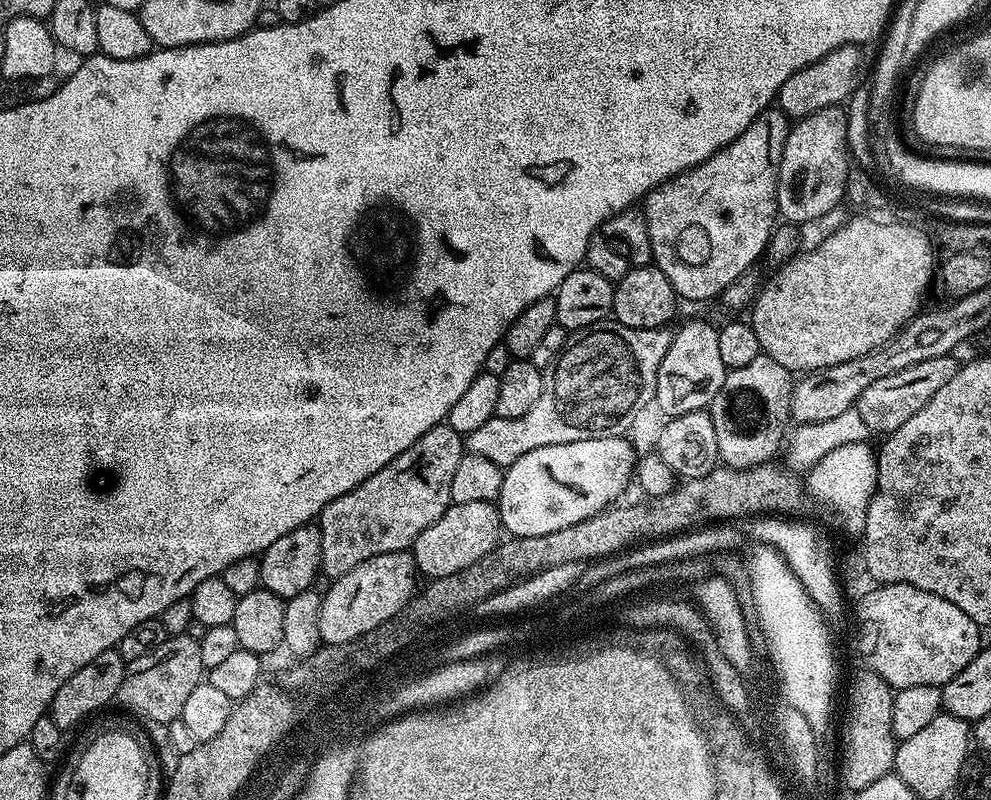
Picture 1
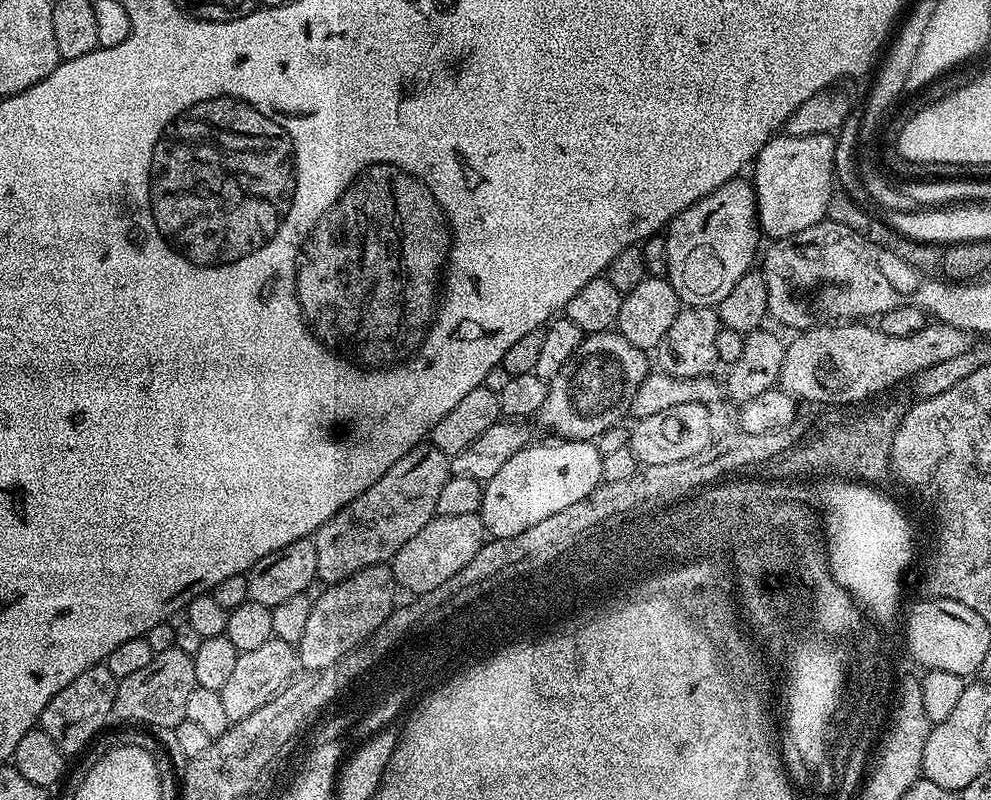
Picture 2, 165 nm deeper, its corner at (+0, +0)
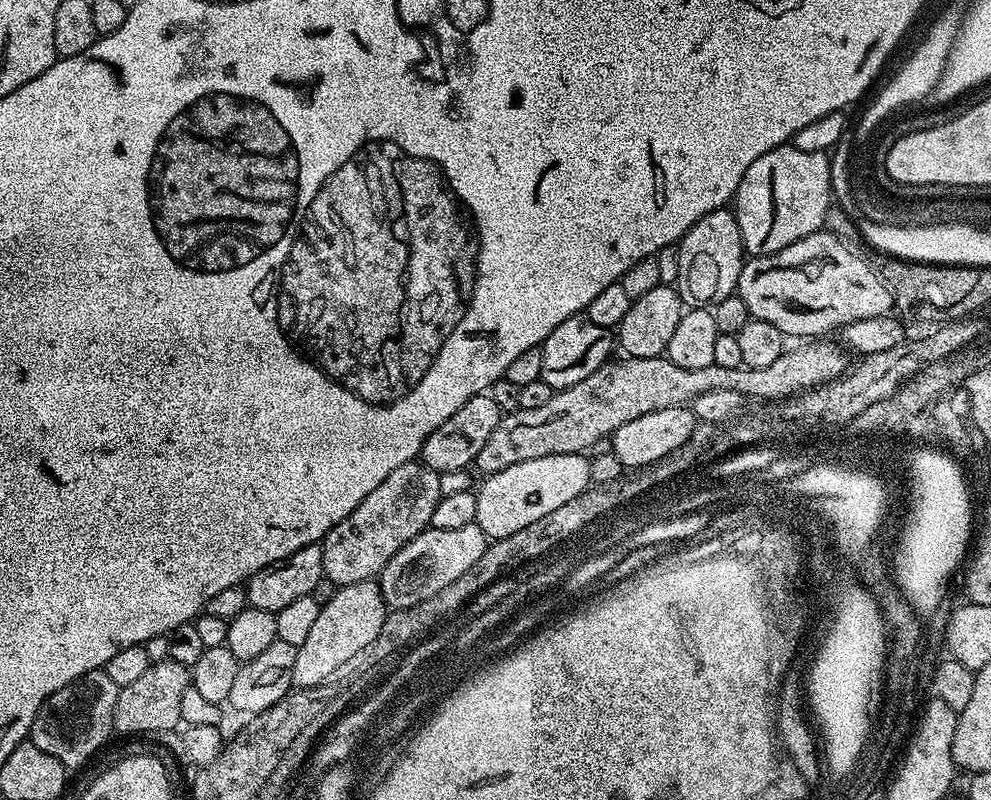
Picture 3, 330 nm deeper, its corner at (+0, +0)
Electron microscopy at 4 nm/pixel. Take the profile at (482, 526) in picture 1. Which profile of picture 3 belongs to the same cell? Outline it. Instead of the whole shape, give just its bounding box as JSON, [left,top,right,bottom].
[378,525,490,609]

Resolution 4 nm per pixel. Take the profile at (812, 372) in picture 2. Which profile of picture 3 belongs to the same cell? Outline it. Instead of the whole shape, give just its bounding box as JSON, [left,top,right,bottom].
[475,342,841,478]

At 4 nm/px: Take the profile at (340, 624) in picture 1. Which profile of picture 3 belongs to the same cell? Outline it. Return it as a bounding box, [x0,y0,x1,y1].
[292,579,386,690]

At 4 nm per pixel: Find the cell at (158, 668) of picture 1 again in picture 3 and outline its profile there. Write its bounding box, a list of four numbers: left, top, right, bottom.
[114,659,190,732]

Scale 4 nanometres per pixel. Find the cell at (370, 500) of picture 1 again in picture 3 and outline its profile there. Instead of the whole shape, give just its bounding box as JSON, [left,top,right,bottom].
[324,462,440,586]

